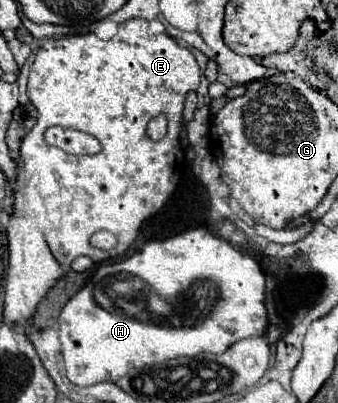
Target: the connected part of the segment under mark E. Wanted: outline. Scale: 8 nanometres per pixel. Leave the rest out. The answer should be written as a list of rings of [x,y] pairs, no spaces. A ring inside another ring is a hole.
[[[127,19],[123,23],[119,23],[119,31],[113,39],[109,41],[101,41],[95,33],[85,33],[85,35],[69,35],[69,37],[61,37],[61,39],[45,39],[41,41],[41,47],[37,49],[37,55],[35,55],[35,61],[31,65],[31,71],[29,71],[29,78],[27,83],[27,97],[30,103],[33,103],[39,117],[37,117],[37,123],[35,127],[21,139],[21,163],[23,163],[23,169],[21,175],[23,177],[23,185],[21,185],[21,193],[25,197],[25,207],[27,211],[35,217],[35,221],[39,223],[41,227],[41,233],[45,235],[47,239],[47,245],[51,247],[51,253],[55,255],[55,259],[61,263],[61,265],[71,265],[71,261],[79,255],[87,255],[91,257],[95,263],[103,261],[103,259],[111,259],[111,257],[119,257],[119,255],[125,255],[125,251],[131,247],[133,239],[139,234],[139,229],[143,225],[145,219],[158,213],[163,205],[167,204],[167,199],[171,197],[171,193],[175,191],[177,187],[177,179],[179,179],[179,167],[181,167],[181,159],[179,159],[179,153],[183,149],[183,143],[181,143],[181,131],[183,131],[183,103],[185,103],[185,97],[189,91],[197,91],[199,87],[199,79],[201,79],[201,69],[199,69],[199,63],[195,61],[193,53],[187,49],[187,47],[181,47],[173,37],[169,37],[167,33],[159,33],[159,35],[151,35],[149,31],[149,23],[145,19]],[[155,115],[167,115],[169,119],[169,133],[159,139],[159,141],[153,141],[147,137],[145,129],[147,129],[147,123],[155,117]],[[51,125],[59,125],[59,127],[69,127],[69,129],[77,129],[77,131],[83,131],[97,137],[103,145],[103,149],[95,155],[69,155],[61,149],[55,149],[55,147],[49,147],[43,139],[43,133],[47,131],[47,127]],[[99,229],[105,229],[105,231],[111,231],[117,235],[119,243],[115,249],[111,251],[101,251],[101,249],[95,249],[89,245],[89,237],[99,231]]]

